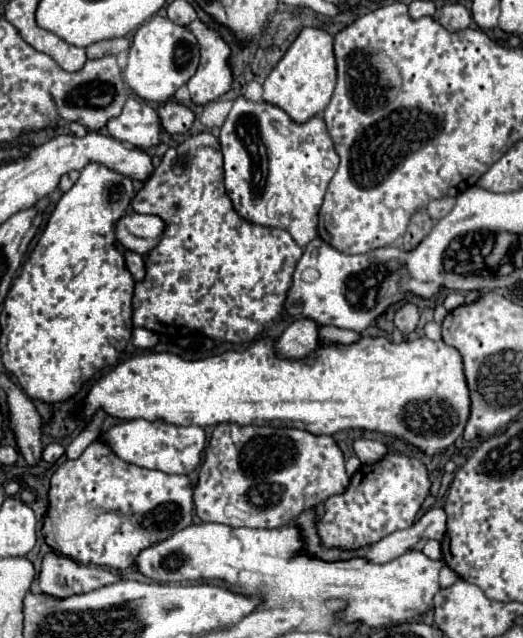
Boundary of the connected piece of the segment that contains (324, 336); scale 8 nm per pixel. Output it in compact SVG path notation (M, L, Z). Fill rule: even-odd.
M324 325L320 327L320 341L324 345L330 345L330 343L344 343L344 345L350 345L354 341L360 339L360 333L356 331L348 331L348 329L338 329L338 327L330 327L330 325Z

